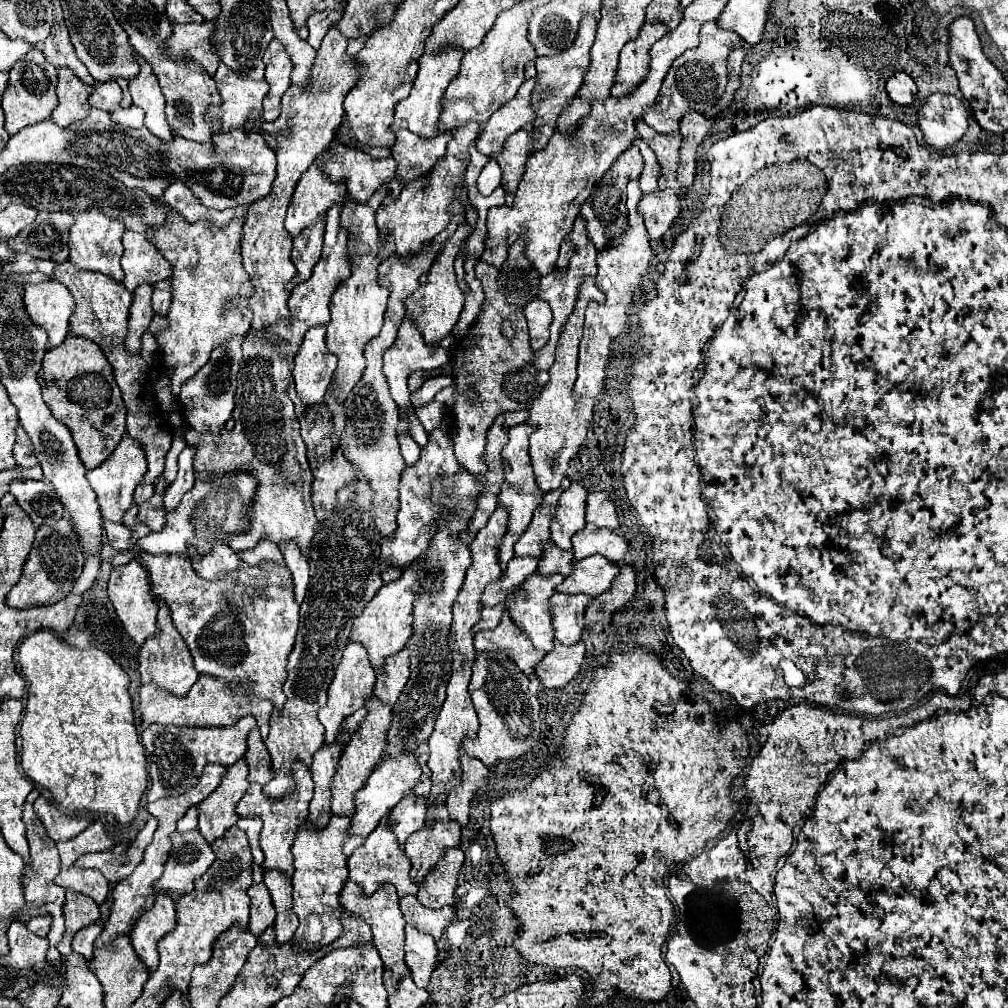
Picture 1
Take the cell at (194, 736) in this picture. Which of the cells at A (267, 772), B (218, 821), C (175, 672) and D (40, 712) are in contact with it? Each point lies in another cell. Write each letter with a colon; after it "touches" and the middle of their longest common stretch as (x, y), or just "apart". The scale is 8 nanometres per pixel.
A: touches (247, 741)
B: touches (234, 762)
C: apart
D: touches (146, 759)

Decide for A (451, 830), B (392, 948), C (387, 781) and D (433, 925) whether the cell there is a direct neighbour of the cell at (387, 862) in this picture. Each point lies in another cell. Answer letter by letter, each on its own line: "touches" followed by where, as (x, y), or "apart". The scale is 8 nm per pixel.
A: touches (410, 863)
B: touches (376, 888)
C: touches (377, 825)
D: touches (407, 895)

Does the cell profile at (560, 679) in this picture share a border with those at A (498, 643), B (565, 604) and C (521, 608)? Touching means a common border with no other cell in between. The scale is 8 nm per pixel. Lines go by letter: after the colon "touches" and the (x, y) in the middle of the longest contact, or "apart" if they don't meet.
A: touches (536, 665)
B: touches (565, 645)
C: touches (552, 646)

